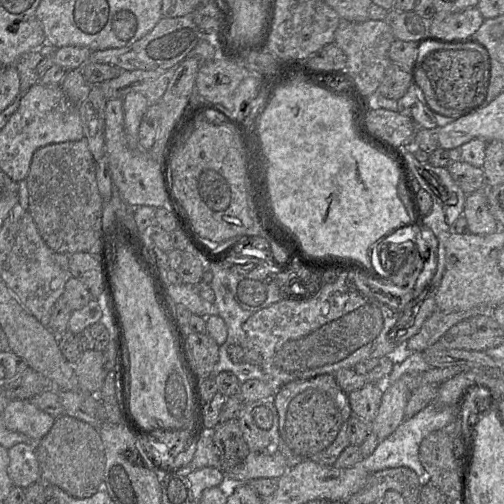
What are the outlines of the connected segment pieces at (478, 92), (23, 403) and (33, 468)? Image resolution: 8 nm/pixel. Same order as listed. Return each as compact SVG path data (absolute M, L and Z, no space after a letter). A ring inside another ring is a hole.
M437 50L425 56L417 71L416 84L434 115L463 116L485 103L489 84L489 61L477 51Z
M16 399L7 403L2 413L3 423L10 431L20 432L38 441L52 427L55 418L35 407L29 399Z
M19 443L8 448L7 453L7 473L14 486L26 488L40 480L34 444Z

